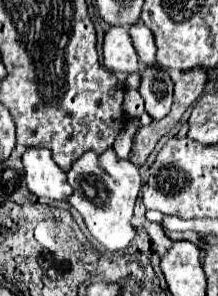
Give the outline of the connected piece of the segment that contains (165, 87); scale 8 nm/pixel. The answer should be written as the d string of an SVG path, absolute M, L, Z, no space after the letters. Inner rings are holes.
M145 66L139 70L139 94L145 100L145 112L153 120L161 120L169 114L173 102L173 80L169 72L159 66Z

